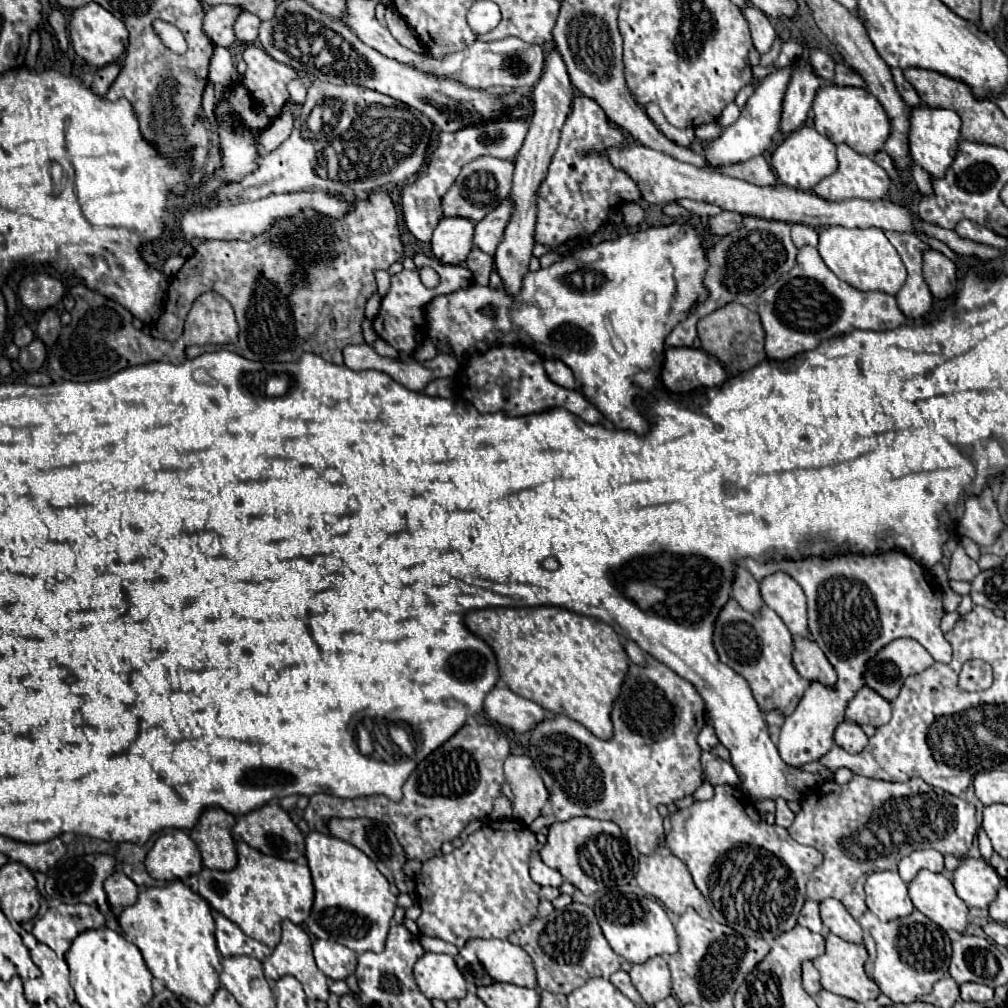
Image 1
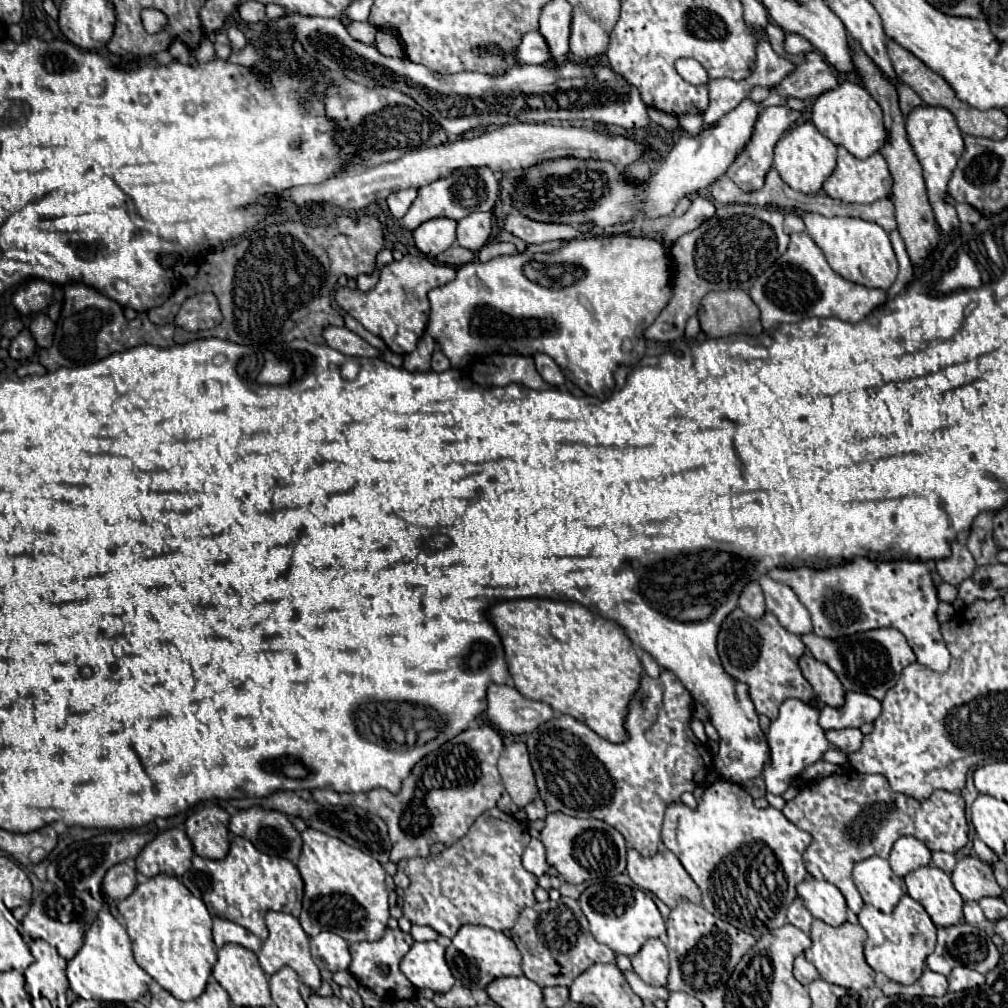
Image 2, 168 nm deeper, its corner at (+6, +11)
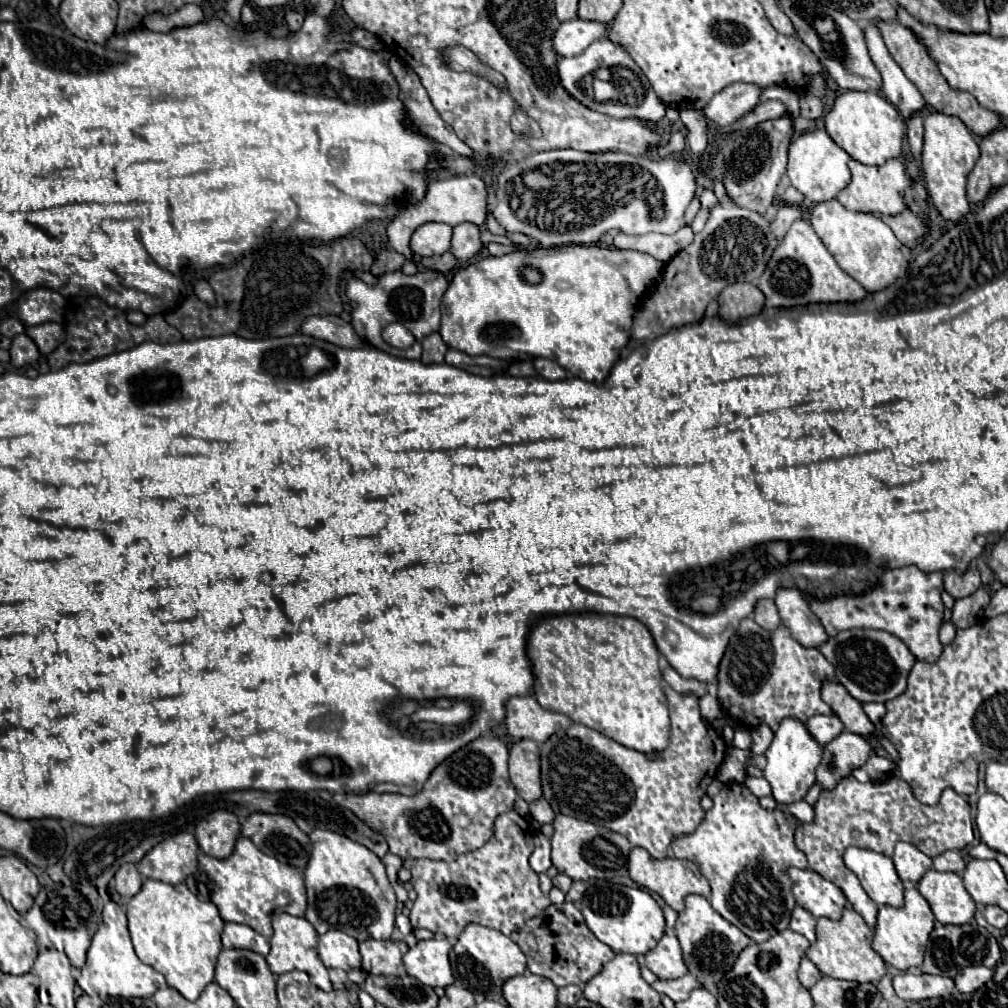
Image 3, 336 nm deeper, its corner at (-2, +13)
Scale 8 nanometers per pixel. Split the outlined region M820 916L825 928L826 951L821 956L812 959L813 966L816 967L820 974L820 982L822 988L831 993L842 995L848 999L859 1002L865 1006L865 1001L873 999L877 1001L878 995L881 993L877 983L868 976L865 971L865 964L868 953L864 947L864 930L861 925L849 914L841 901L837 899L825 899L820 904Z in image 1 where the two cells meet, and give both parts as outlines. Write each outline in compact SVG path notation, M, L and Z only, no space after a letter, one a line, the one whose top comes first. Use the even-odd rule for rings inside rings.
M832 898L825 899L820 904L820 916L825 931L838 935L848 943L859 945L864 942L864 930L841 901Z
M825 933L826 951L821 956L812 959L813 966L816 967L820 974L820 982L822 988L825 988L831 993L842 995L848 999L859 1002L865 1006L865 1001L873 999L877 1001L878 995L881 993L877 983L868 976L865 971L865 964L868 958L868 953L864 944L856 945L855 943L848 943L833 933Z

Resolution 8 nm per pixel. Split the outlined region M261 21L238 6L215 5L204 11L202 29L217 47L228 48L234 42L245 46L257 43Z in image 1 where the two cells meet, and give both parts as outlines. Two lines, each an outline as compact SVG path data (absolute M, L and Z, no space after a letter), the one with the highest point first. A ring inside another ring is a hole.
M215 5L204 11L202 29L217 47L228 48L236 42L233 29L242 10L238 6Z
M242 11L233 25L236 42L244 46L257 43L258 29L260 28L261 21L252 13Z

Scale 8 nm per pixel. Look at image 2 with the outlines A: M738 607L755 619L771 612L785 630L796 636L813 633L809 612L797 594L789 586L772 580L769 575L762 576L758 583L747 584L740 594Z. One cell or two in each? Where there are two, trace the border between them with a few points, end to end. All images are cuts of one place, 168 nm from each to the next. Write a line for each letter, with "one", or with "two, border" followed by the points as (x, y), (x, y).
A: two, border (758, 582), (763, 597), (767, 611)

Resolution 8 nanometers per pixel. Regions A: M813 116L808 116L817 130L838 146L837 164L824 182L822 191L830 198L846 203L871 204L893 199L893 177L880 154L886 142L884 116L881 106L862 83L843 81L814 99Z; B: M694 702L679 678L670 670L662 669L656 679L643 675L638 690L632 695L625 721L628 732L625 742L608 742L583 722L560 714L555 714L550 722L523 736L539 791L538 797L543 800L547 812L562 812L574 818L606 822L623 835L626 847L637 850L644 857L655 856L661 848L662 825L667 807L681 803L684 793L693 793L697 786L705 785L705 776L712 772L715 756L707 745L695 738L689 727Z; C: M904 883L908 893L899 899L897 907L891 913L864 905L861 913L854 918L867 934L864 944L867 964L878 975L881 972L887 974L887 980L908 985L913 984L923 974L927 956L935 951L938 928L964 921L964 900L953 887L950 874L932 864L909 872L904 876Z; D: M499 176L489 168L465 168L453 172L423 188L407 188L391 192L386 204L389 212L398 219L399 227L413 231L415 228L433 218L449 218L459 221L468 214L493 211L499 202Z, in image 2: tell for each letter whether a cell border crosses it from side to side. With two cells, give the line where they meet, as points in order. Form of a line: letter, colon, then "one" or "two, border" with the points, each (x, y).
A: two, border (838, 147), (842, 145), (860, 159), (877, 151), (879, 152)
B: one
C: two, border (908, 892), (922, 906), (937, 929)
D: two, border (418, 189), (413, 201), (398, 219)

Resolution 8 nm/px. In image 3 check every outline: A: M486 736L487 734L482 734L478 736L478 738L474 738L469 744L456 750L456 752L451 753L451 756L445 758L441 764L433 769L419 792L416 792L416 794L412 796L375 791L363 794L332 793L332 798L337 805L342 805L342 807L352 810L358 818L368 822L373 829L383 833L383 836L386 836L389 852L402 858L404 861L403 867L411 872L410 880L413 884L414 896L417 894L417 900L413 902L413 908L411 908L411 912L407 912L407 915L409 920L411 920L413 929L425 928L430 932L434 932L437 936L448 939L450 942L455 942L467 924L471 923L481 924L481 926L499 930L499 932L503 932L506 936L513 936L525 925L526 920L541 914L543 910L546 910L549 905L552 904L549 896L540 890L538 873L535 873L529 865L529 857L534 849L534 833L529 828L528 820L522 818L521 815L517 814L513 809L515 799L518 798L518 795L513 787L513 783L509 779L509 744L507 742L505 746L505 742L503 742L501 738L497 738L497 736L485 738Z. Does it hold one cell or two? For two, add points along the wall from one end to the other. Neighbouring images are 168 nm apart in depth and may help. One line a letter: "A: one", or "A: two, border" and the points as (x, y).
A: two, border (512, 809), (500, 813), (493, 820), (491, 835), (482, 845), (454, 859), (403, 860)

